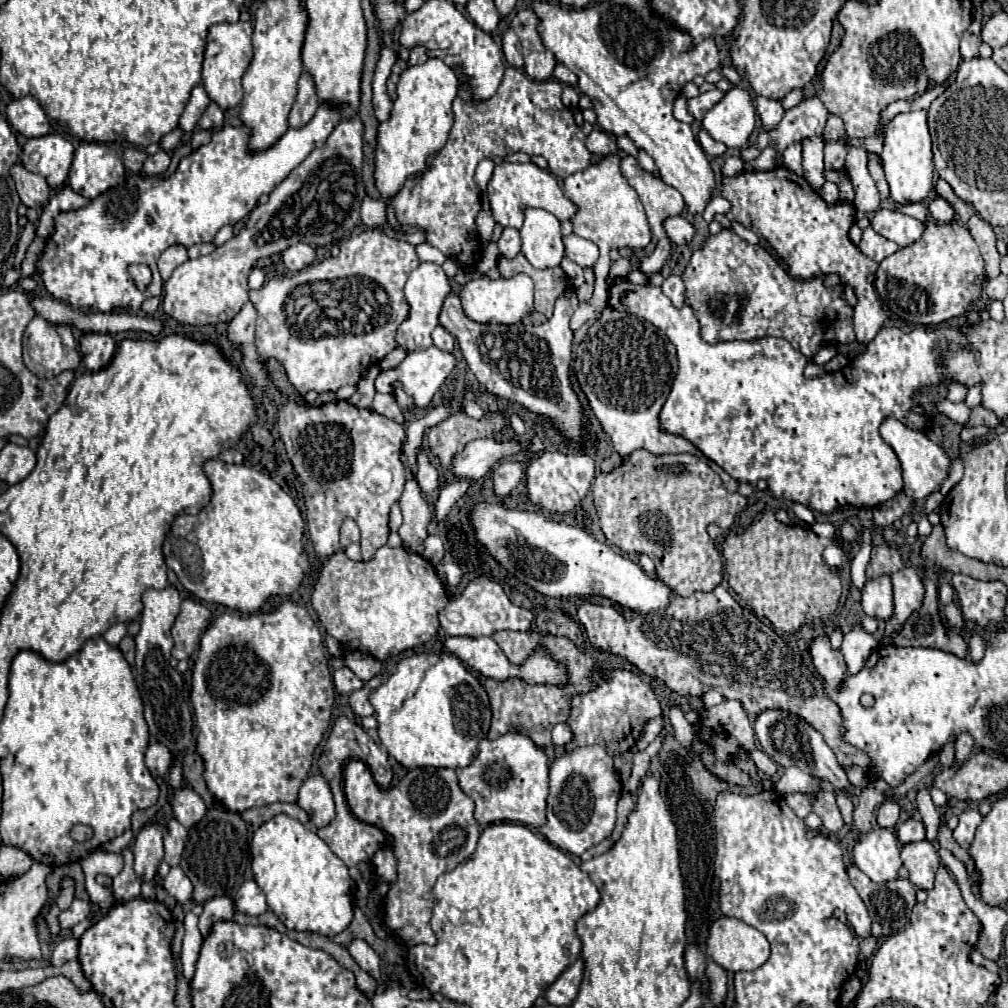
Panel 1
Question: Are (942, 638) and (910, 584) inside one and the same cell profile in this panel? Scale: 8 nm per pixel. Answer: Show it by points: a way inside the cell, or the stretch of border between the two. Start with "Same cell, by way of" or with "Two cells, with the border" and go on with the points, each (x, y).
Two cells, with the border (896, 633), (906, 623), (910, 614), (922, 605), (925, 594), (924, 578)

